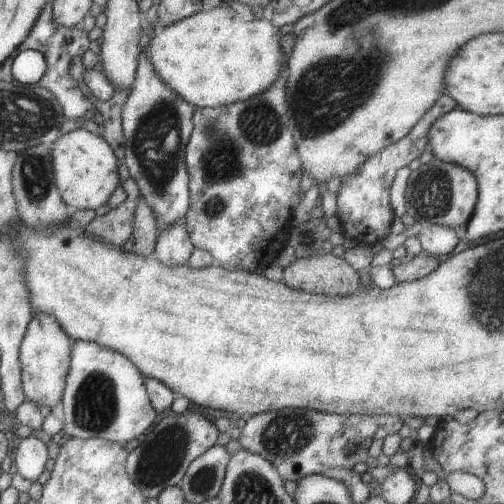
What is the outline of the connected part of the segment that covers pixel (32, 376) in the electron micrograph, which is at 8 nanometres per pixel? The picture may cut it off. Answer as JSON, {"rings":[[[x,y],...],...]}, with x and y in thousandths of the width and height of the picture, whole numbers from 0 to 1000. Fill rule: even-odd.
{"rings":[[[65,621],[38,690],[48,782],[91,819],[123,790],[147,673],[101,623]]]}

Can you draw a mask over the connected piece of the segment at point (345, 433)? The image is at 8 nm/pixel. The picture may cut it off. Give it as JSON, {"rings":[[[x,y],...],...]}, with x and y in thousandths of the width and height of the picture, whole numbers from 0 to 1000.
{"rings":[[[563,810],[548,817],[528,817],[490,827],[488,841],[478,849],[480,889],[522,905],[544,929],[562,952],[591,956],[597,948],[619,938],[641,938],[649,929],[698,931],[712,917],[726,917],[732,909],[730,889],[720,879],[732,871],[742,875],[750,869],[764,871],[770,863],[790,859],[802,845],[802,835],[792,825],[675,825],[675,821],[639,821],[639,817],[599,817],[587,810]]]}

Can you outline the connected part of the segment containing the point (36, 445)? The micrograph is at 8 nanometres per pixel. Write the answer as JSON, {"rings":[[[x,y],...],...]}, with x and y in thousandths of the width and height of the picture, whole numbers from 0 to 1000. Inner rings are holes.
{"rings":[[[60,863],[40,875],[34,895],[24,905],[26,937],[40,938],[52,952],[65,958],[87,937],[95,911],[91,879]]]}

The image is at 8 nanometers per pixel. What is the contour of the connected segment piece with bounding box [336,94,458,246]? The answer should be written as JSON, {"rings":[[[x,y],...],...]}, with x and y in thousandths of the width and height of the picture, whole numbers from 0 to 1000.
{"rings":[[[889,187],[873,188],[873,194],[829,236],[821,254],[802,270],[752,298],[734,313],[728,313],[712,335],[677,353],[677,369],[669,383],[667,429],[677,442],[679,464],[714,486],[740,488],[746,482],[770,480],[778,472],[774,452],[784,425],[774,407],[774,371],[786,339],[798,329],[810,329],[817,317],[833,313],[851,284],[851,258],[857,246],[877,228],[909,214],[905,200]]]}

